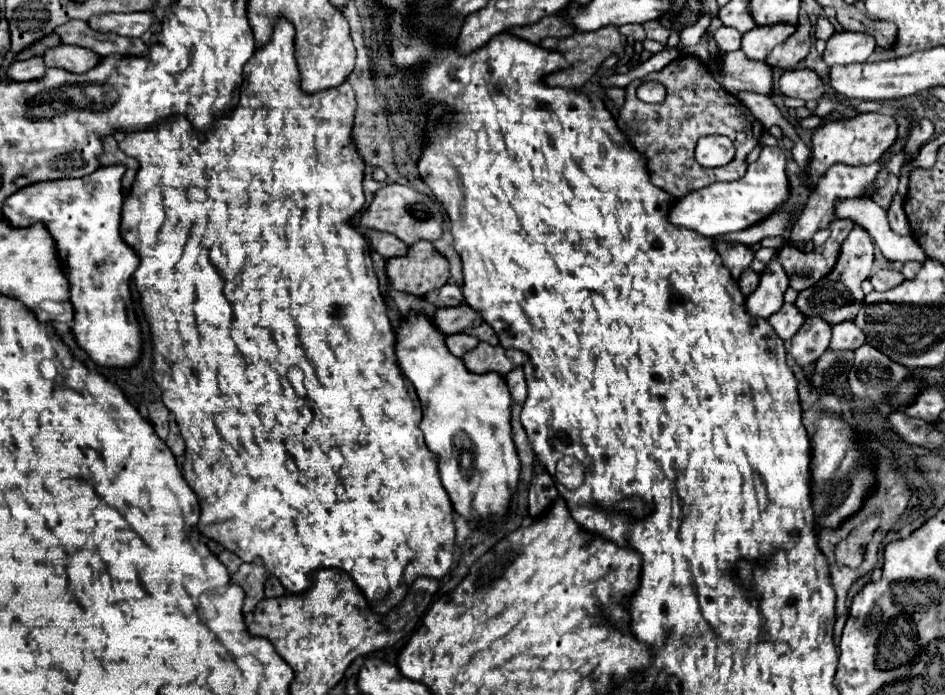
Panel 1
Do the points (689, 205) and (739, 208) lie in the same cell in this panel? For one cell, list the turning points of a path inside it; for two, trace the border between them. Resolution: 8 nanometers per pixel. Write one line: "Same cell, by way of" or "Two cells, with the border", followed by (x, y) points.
Same cell, by way of (692, 199), (712, 208)

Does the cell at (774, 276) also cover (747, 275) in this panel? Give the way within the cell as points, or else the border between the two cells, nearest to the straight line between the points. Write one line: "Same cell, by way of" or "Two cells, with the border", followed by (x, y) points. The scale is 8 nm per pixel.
Two cells, with the border (747, 297), (752, 292), (754, 292), (754, 290), (756, 290), (756, 288), (758, 287), (758, 284), (761, 280), (761, 274)

